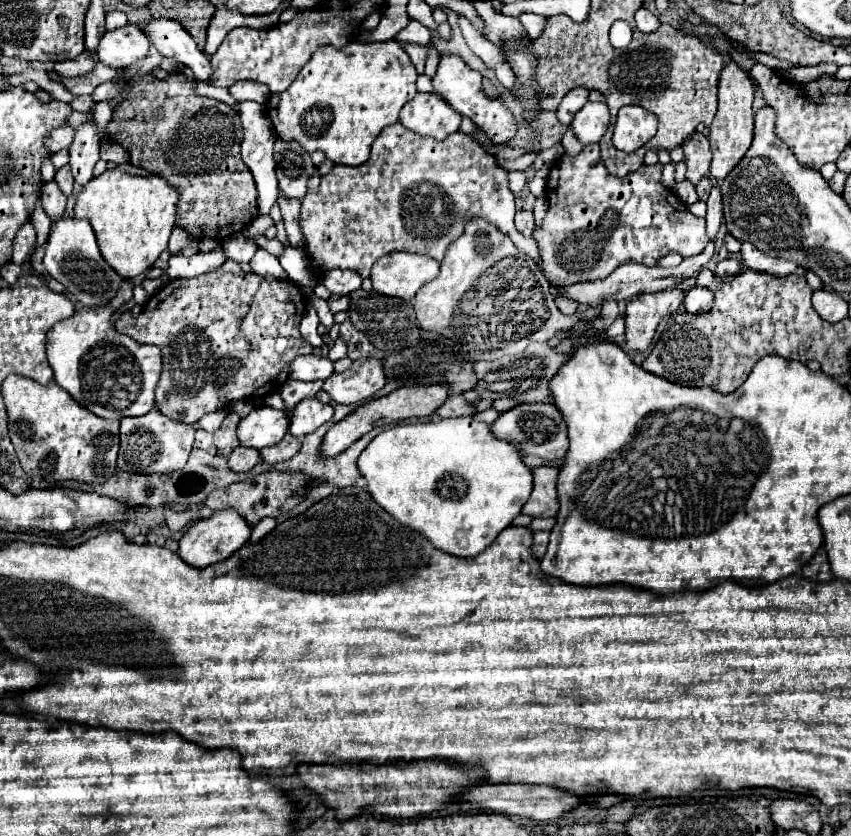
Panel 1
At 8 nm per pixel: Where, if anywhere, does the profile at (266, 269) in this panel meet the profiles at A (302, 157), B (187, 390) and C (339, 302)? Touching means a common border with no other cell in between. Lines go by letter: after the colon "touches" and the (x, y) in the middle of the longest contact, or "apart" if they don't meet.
A: apart
B: touches (269, 276)
C: apart

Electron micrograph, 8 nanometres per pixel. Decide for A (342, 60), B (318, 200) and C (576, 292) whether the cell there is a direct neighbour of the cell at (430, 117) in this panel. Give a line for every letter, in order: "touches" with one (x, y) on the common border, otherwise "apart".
A: touches (404, 105)
B: touches (423, 135)
C: apart

